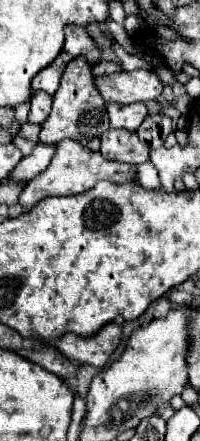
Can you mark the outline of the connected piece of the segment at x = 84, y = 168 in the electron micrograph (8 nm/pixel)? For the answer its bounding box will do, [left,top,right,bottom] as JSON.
[18,140,134,212]

